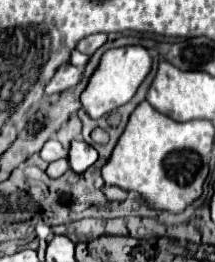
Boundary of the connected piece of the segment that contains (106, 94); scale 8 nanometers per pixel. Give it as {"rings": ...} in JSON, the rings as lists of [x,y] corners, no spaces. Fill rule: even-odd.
{"rings":[[[121,46],[121,48],[107,50],[101,56],[99,66],[91,74],[89,84],[81,94],[81,104],[83,104],[85,112],[91,118],[101,118],[101,116],[107,116],[109,112],[113,112],[115,108],[119,108],[121,104],[129,102],[131,96],[135,94],[137,86],[149,74],[149,70],[151,70],[151,56],[143,46]]]}

